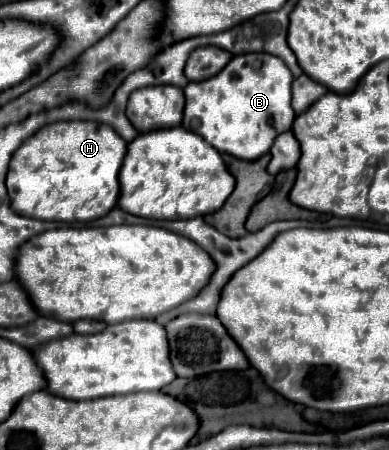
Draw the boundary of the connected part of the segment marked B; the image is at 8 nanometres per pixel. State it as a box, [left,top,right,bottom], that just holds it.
[182,54,294,160]

